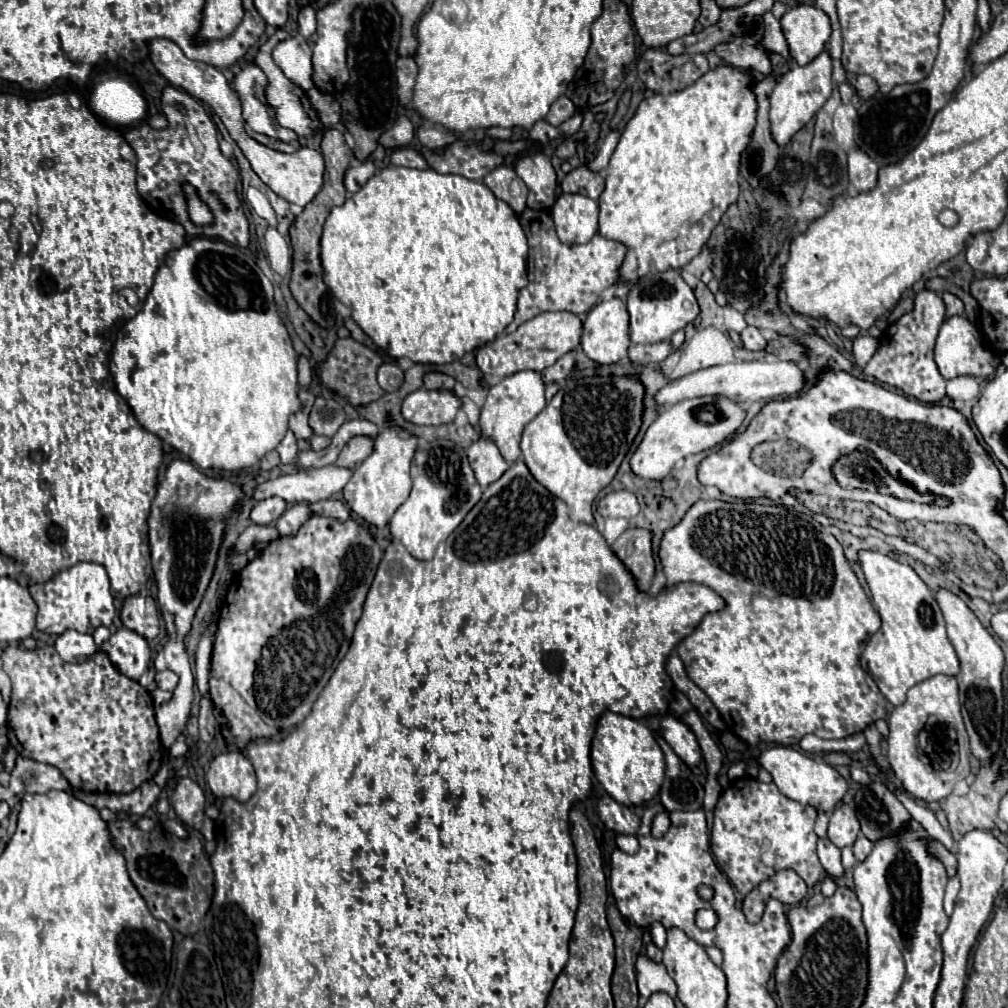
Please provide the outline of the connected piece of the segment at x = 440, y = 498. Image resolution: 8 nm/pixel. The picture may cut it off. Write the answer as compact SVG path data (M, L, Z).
M426 444L426 448L422 450L416 450L416 456L412 460L412 482L414 486L408 500L396 510L396 514L390 520L390 534L394 540L402 542L416 560L432 560L436 546L444 542L454 532L454 528L458 528L468 510L480 500L482 490L478 482L472 482L472 492L466 490L466 500L458 506L458 500L452 500L450 496L450 488L442 486L438 474L432 472L430 444Z

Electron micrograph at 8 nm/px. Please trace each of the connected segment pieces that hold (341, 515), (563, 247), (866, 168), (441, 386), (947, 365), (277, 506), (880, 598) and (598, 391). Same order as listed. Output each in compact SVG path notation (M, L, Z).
M320 500L320 502L312 504L310 508L312 508L314 514L330 516L330 518L336 518L340 522L344 522L344 520L350 518L350 510L342 502L338 502L338 500Z
M526 208L520 216L520 224L528 236L528 286L520 290L518 308L514 322L504 330L506 334L514 332L522 322L538 316L540 312L568 310L574 314L584 314L596 306L604 288L616 284L618 268L626 256L626 248L620 242L602 238L596 234L588 244L562 244L556 236L554 222L548 210Z
M860 148L848 152L848 176L858 192L872 190L878 180L878 164Z
M430 372L424 376L424 388L428 390L454 390L454 384L456 384L454 378L440 372Z
M950 316L944 320L944 324L940 326L938 340L936 340L934 356L944 378L954 378L954 376L964 376L964 374L986 378L994 374L996 368L1000 366L1000 362L996 362L998 360L996 354L988 346L984 346L980 332L970 324L966 316Z
M268 498L258 502L252 512L250 512L250 520L254 524L268 524L274 522L282 516L282 512L286 510L286 502L282 498Z
M870 550L860 552L860 564L872 592L872 602L882 616L882 626L868 640L860 664L872 674L880 692L894 706L900 706L914 684L936 674L956 676L960 672L958 656L946 636L944 618L932 590L908 564L900 564L894 558Z
M584 376L568 378L556 396L546 404L542 414L538 414L522 434L522 454L532 476L546 486L554 496L568 504L570 518L574 522L592 524L592 504L598 492L612 482L624 456L628 454L640 426L644 412L644 384L634 376Z

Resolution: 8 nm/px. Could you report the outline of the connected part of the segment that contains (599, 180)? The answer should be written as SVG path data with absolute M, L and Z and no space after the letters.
M578 166L566 174L560 186L564 192L588 194L592 200L598 200L604 190L604 178L598 172L592 172L588 166Z

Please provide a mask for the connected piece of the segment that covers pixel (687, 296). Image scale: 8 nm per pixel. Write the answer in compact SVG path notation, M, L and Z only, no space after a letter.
M678 270L652 272L634 284L628 292L628 312L630 312L630 338L636 344L654 344L670 340L672 334L686 324L690 324L698 314L698 302L692 288L682 280Z

